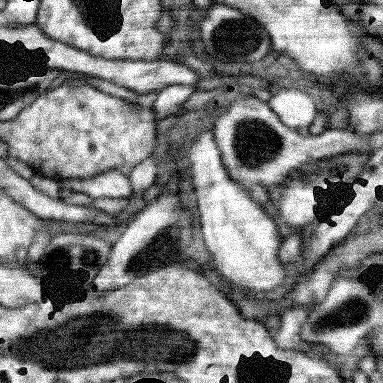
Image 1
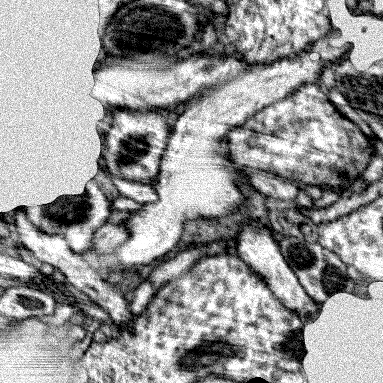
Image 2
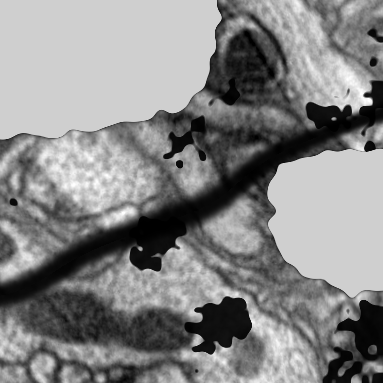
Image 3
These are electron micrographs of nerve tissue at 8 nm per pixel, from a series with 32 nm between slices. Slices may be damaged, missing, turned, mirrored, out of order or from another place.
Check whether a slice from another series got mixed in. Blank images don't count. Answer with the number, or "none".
none

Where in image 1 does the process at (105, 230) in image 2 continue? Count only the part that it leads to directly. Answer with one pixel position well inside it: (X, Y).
(290, 251)

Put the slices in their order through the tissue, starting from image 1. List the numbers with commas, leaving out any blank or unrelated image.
1, 3, 2

